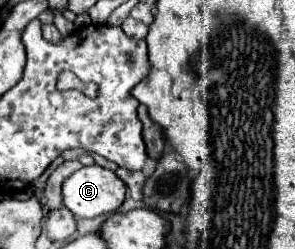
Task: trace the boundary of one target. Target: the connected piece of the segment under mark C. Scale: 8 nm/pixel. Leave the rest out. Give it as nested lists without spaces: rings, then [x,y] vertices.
[[[99,165],[81,167],[63,183],[63,205],[75,217],[115,213],[125,201],[123,181]]]

